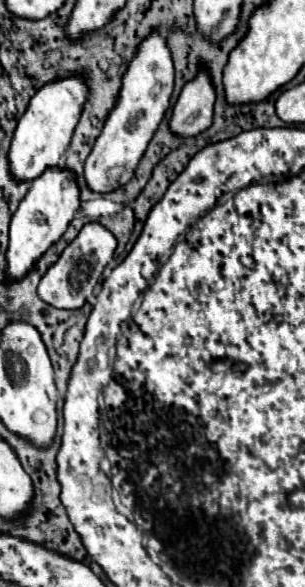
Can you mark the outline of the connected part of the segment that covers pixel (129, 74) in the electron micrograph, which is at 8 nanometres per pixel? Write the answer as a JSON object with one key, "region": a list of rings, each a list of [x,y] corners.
{"region":[[[153,32],[149,38],[141,42],[135,58],[131,60],[123,76],[123,88],[119,92],[117,106],[109,114],[105,128],[97,138],[97,144],[93,146],[93,152],[85,160],[83,176],[89,190],[107,194],[125,186],[133,178],[135,168],[147,150],[151,136],[155,134],[165,110],[169,108],[171,92],[173,92],[171,52],[167,48],[165,38],[159,32]]]}

